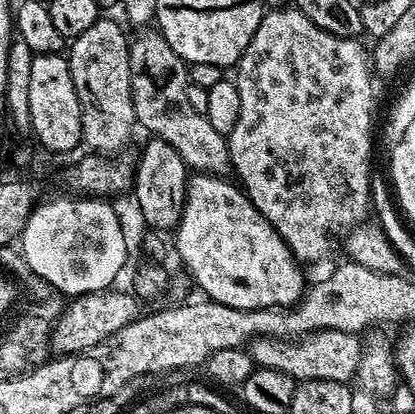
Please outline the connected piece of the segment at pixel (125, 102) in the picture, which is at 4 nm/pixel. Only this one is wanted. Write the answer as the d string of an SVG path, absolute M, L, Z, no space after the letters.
M100 18L84 30L76 39L69 41L68 59L72 70L72 86L76 86L76 98L82 107L82 139L85 147L94 154L118 154L130 140L136 129L134 107L132 106L132 74L128 70L130 40L126 32L114 20Z

